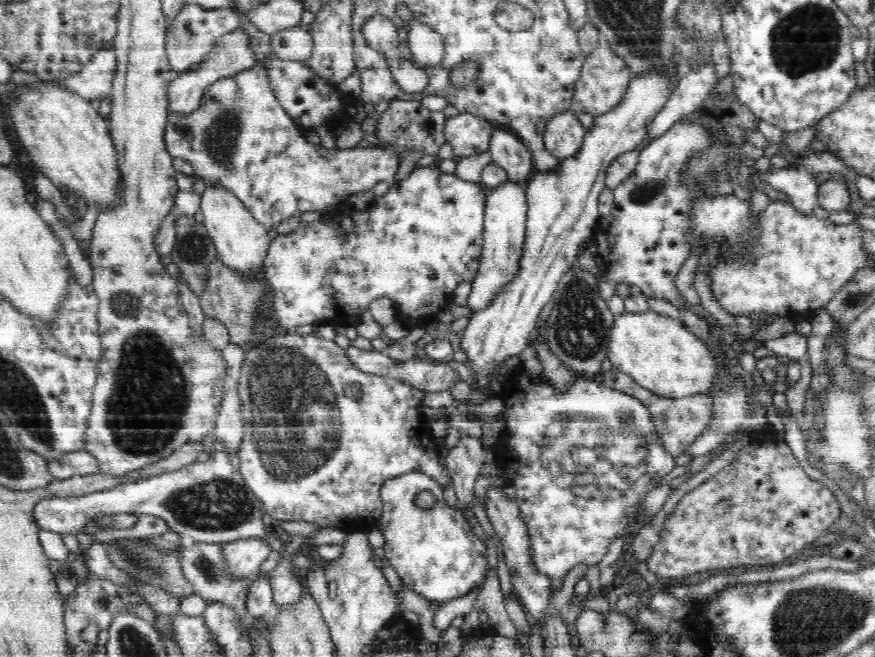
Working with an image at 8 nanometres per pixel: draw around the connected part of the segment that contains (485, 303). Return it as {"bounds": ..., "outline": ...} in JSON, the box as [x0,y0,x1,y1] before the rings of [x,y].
{"bounds":[468,179,529,315],"outline":[[[509,179],[503,185],[487,190],[485,204],[485,227],[483,232],[483,247],[480,257],[479,272],[472,282],[472,292],[468,304],[474,315],[492,307],[497,299],[521,272],[521,256],[524,254],[526,219],[529,205],[522,183]]]}

